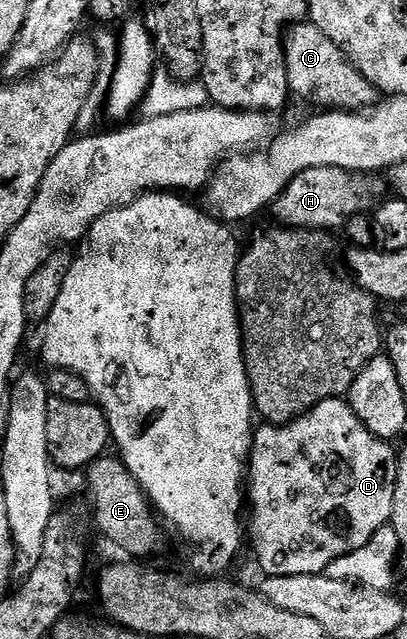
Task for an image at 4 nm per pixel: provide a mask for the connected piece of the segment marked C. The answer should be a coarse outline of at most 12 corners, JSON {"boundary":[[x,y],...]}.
{"boundary":[[311,20],[285,33],[288,87],[363,112],[376,87]]}

